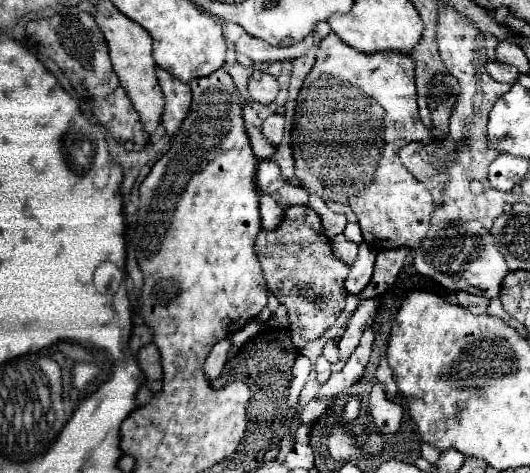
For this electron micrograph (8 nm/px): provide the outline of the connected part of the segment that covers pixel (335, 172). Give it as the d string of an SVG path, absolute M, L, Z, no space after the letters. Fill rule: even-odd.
M330 32L318 46L318 56L316 64L310 70L310 74L304 80L304 86L300 90L298 102L296 102L296 116L294 116L294 128L292 128L292 140L294 140L294 160L296 160L296 178L300 180L302 188L308 190L308 194L316 194L322 200L336 200L336 202L346 202L352 206L354 214L358 216L358 224L364 234L364 242L370 244L372 250L390 250L390 248L414 248L418 242L424 240L428 228L430 228L430 216L432 216L432 196L420 184L414 176L408 176L406 168L400 168L398 164L398 150L410 142L436 142L436 136L420 122L418 116L418 104L416 104L416 84L414 84L414 60L408 54L402 54L398 50L384 50L378 54L362 54L358 50L346 46L334 32Z

